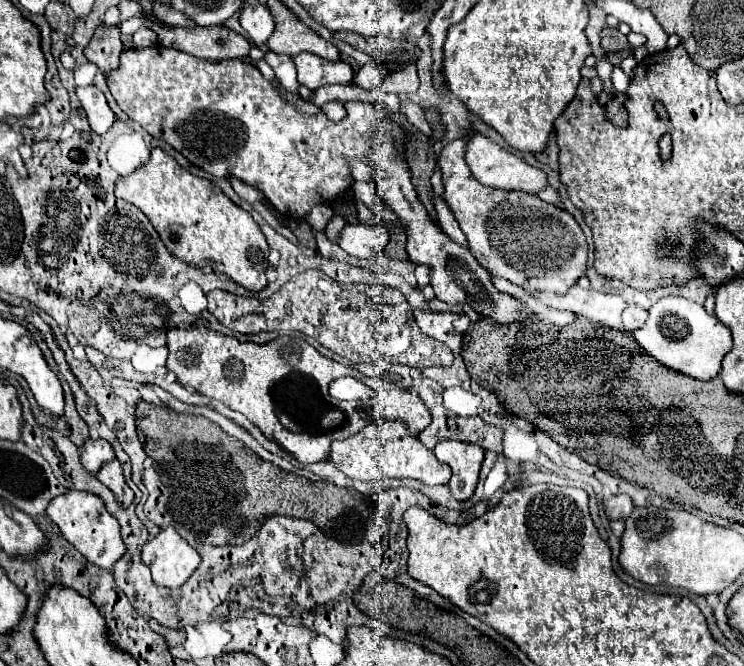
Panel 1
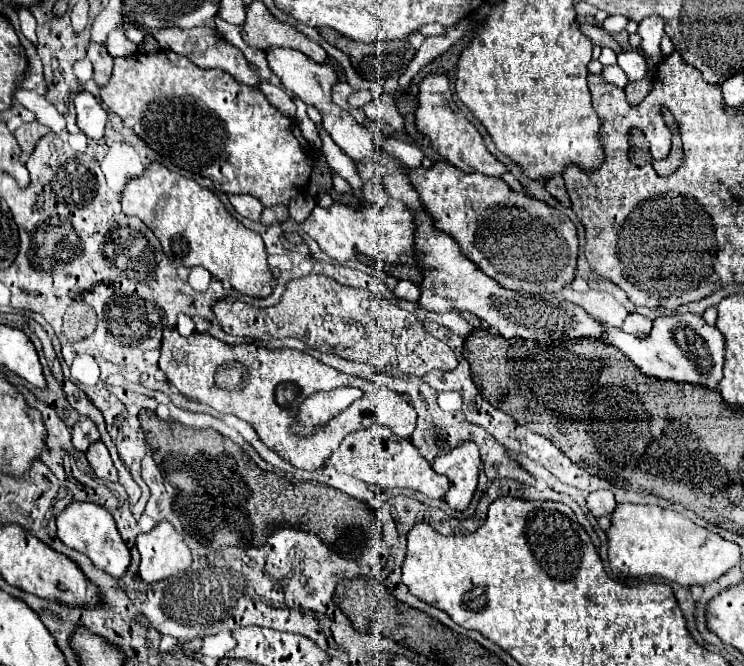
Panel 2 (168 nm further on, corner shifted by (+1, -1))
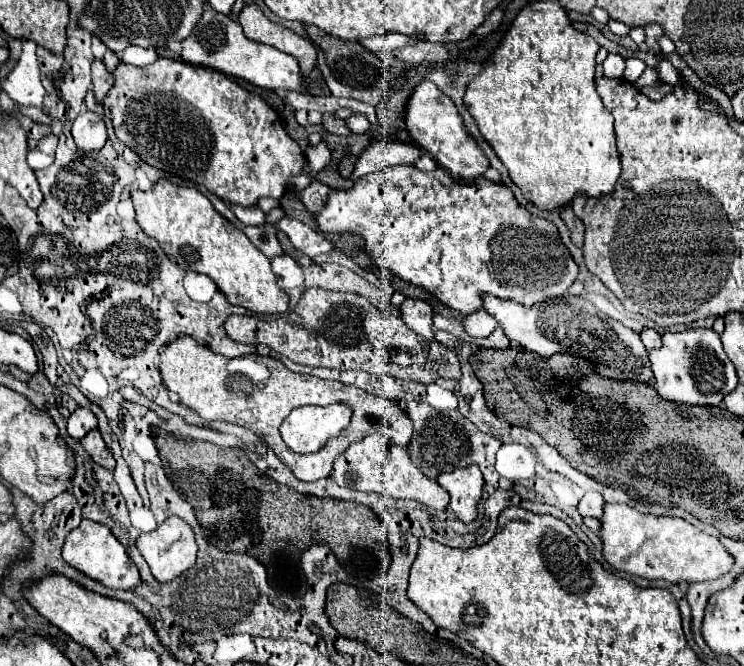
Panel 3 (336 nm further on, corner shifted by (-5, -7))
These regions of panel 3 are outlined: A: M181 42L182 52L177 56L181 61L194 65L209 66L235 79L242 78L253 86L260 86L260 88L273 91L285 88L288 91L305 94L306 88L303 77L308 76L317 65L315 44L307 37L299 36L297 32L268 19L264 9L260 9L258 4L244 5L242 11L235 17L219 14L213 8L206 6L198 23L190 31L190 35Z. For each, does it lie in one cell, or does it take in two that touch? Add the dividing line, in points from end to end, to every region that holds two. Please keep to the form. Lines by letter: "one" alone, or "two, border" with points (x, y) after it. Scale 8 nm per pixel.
A: two, border (235, 17), (247, 37), (287, 53), (294, 59), (298, 71), (303, 76)

